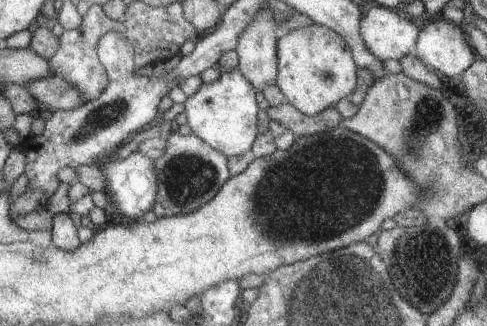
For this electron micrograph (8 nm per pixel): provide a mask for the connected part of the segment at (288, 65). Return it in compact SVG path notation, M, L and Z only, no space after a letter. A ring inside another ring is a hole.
M316 23L280 33L277 39L277 62L276 86L282 91L286 102L308 116L322 113L324 109L338 104L356 88L358 68L343 35Z

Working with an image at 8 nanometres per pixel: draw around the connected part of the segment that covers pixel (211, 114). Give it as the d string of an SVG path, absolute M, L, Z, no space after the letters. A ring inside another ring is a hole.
M238 68L223 72L211 83L202 83L200 88L185 102L186 124L192 134L211 144L228 158L248 153L258 136L258 102L255 88Z

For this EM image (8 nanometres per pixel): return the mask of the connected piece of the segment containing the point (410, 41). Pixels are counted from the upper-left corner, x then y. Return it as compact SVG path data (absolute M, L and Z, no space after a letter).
M372 6L361 20L363 41L380 60L400 60L412 52L419 38L418 26L412 20L400 18L394 8Z

